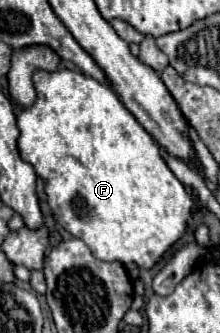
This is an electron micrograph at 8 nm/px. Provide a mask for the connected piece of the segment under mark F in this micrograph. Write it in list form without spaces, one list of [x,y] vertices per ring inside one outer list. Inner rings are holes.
[[[38,70],[32,76],[34,88],[36,88],[36,100],[32,106],[22,108],[18,114],[18,128],[20,128],[20,138],[18,138],[18,150],[22,160],[30,162],[36,170],[36,174],[44,180],[44,190],[46,190],[47,204],[56,218],[56,222],[60,226],[64,226],[74,238],[80,238],[82,242],[86,242],[86,246],[90,248],[90,252],[106,262],[134,262],[138,268],[152,268],[162,254],[184,234],[188,220],[192,218],[190,210],[192,210],[192,198],[186,194],[182,182],[172,174],[172,170],[166,166],[166,162],[160,156],[160,150],[156,146],[156,142],[152,140],[152,136],[140,126],[140,122],[130,114],[130,110],[120,102],[120,98],[114,94],[114,90],[106,88],[104,84],[96,82],[90,76],[84,76],[82,72],[74,72],[74,70],[62,70],[62,72],[44,72]]]

